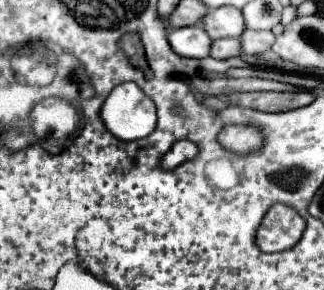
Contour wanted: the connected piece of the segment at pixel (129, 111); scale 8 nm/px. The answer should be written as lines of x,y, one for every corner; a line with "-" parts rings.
135,83
117,85
107,97
101,117
105,127
125,141
151,135
157,123
155,103

